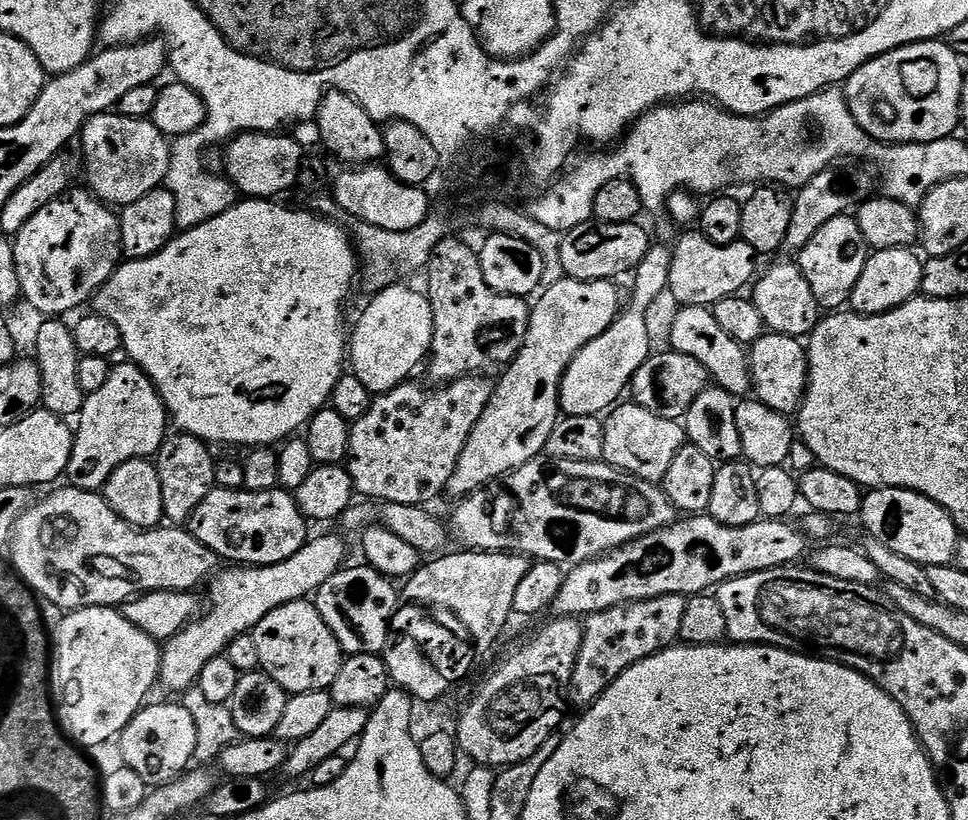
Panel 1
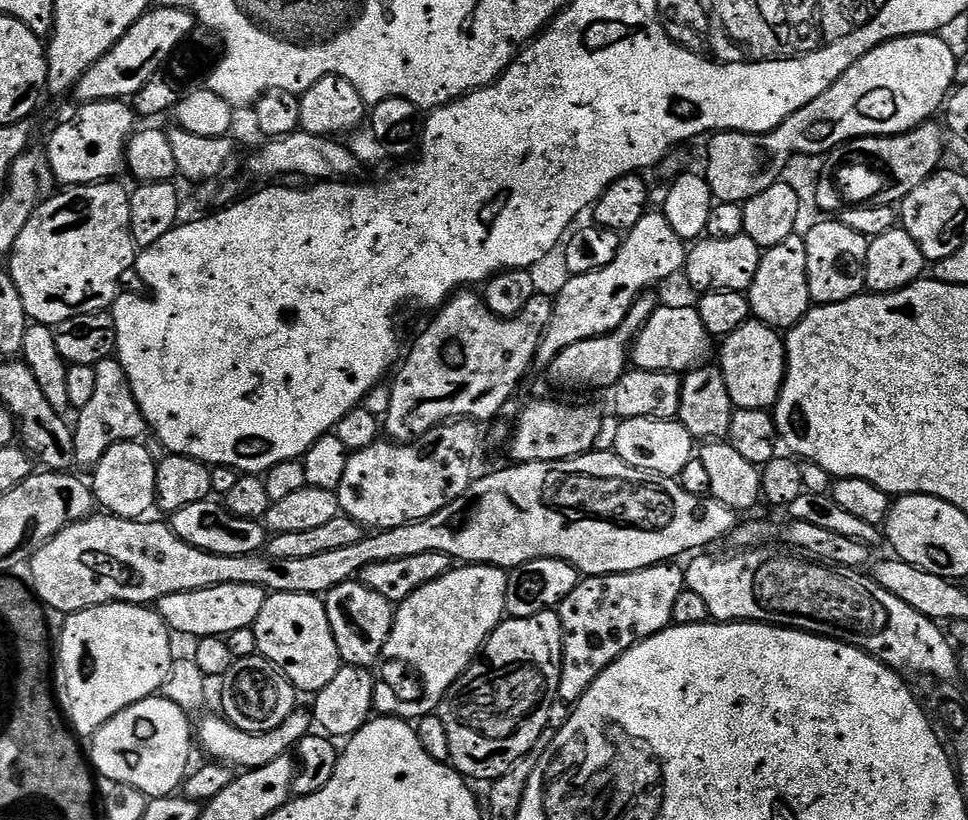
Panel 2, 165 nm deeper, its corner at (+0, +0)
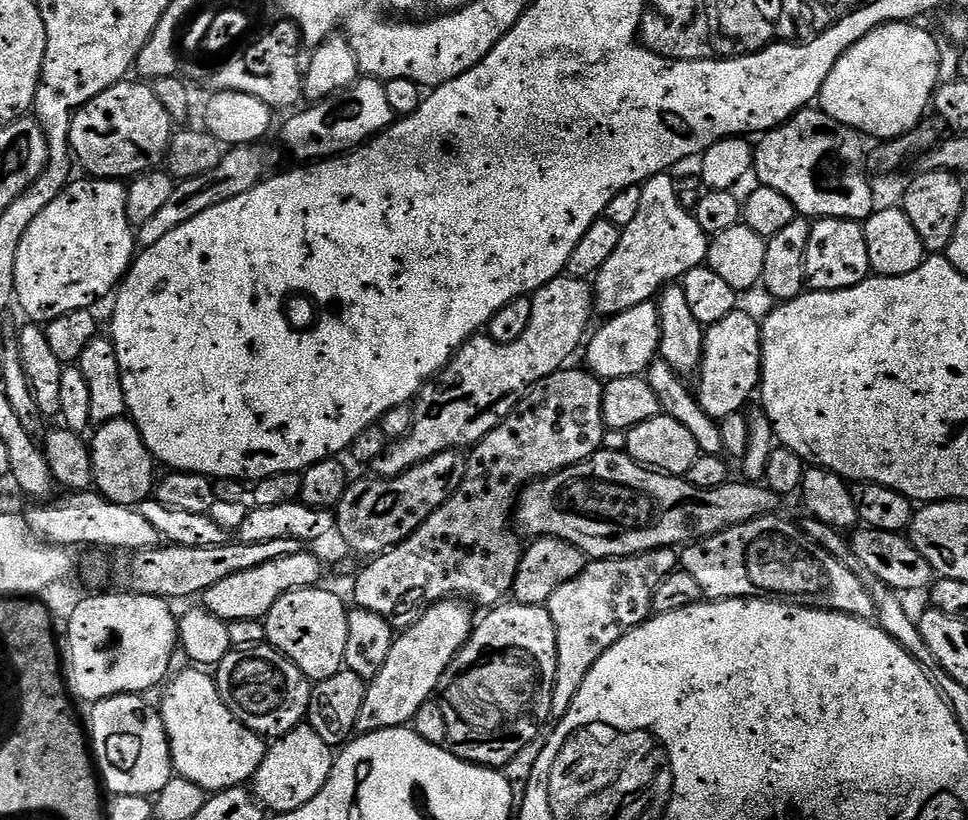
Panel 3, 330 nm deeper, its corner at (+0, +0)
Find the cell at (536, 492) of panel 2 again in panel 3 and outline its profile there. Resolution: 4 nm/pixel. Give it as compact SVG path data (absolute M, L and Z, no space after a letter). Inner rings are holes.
M601 450L595 452L589 460L529 484L518 497L514 520L518 528L520 523L519 531L529 532L529 537L553 536L570 542L592 560L611 560L613 556L637 556L640 552L649 552L655 548L688 546L697 540L725 532L727 528L779 513L781 497L767 486L757 484L729 482L721 488L702 490L686 478L669 476L637 464L627 451Z

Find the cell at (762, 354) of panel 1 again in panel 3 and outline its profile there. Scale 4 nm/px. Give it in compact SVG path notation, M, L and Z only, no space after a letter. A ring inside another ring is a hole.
M737 310L730 313L726 318L722 318L718 321L717 324L711 325L705 331L704 334L704 357L702 358L702 362L700 363L700 370L698 373L698 381L700 380L700 385L695 385L694 395L696 400L702 406L702 410L706 410L706 414L710 414L710 418L714 418L717 422L725 420L730 414L734 414L735 412L741 411L745 406L744 403L747 402L748 399L755 397L757 395L758 389L760 387L760 367L762 366L762 324L759 319L755 320L754 317L751 316L748 312L743 312L743 310Z

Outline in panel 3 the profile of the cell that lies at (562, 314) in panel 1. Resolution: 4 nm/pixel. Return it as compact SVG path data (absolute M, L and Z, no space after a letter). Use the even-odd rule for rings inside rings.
M668 174L655 176L640 188L642 202L638 202L638 215L621 231L614 254L610 254L606 266L594 277L597 313L615 314L647 304L661 290L707 261L710 238L702 226L698 226L695 215L680 201L681 189L676 188L670 177Z

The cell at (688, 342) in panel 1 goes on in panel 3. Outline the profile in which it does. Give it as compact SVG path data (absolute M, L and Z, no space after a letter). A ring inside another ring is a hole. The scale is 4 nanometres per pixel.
M655 303L639 304L625 312L617 312L596 333L591 333L588 344L587 371L602 382L614 378L644 376L660 350L660 309Z

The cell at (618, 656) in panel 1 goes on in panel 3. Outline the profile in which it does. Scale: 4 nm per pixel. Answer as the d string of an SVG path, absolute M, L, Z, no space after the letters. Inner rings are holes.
M655 548L637 556L613 556L611 560L585 563L578 578L570 578L550 594L547 610L556 631L556 677L550 698L549 721L566 718L586 674L594 670L594 662L610 650L628 632L653 615L652 599L658 582L677 571L676 548Z

